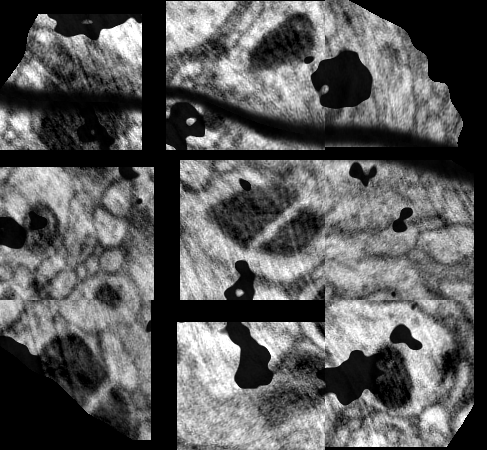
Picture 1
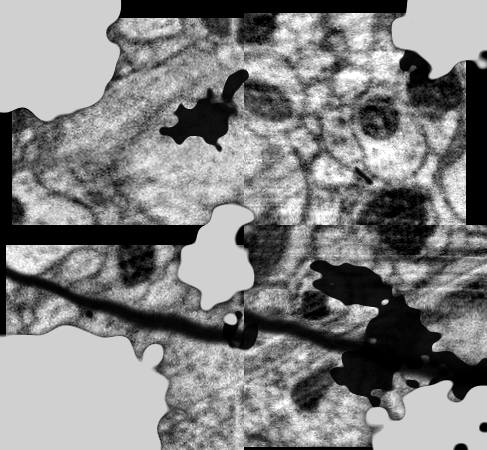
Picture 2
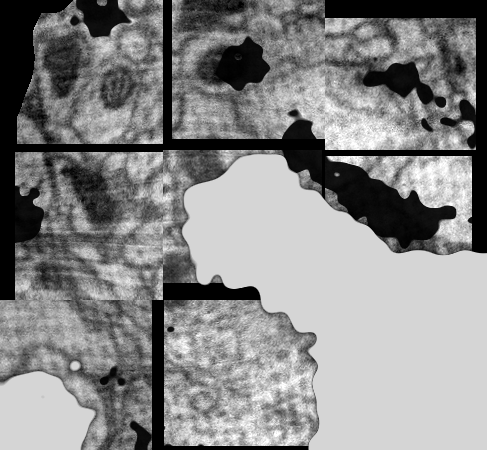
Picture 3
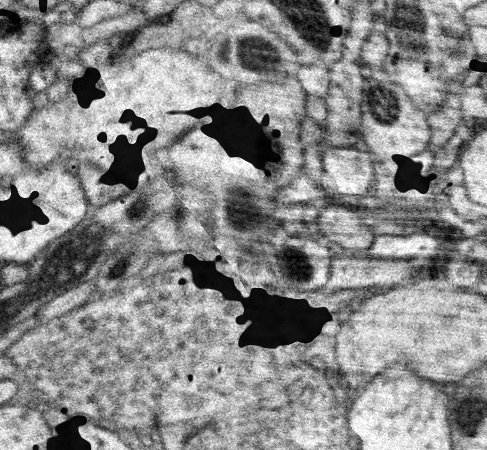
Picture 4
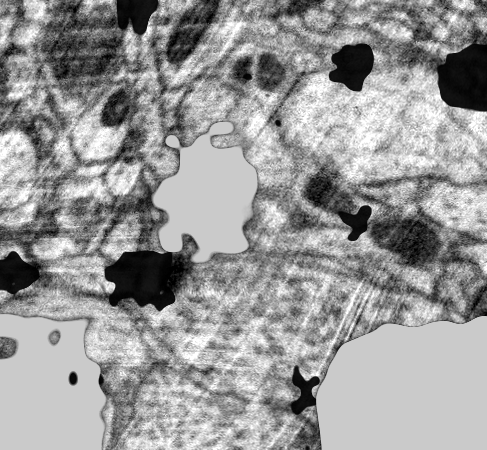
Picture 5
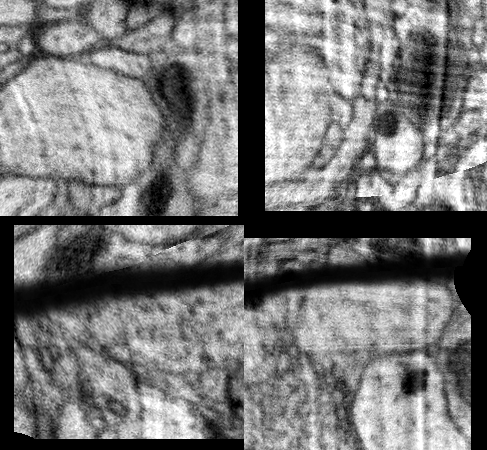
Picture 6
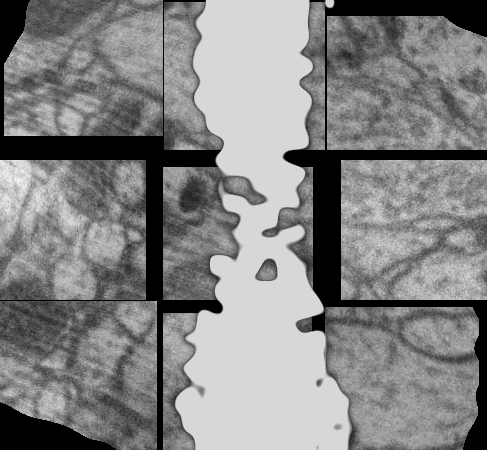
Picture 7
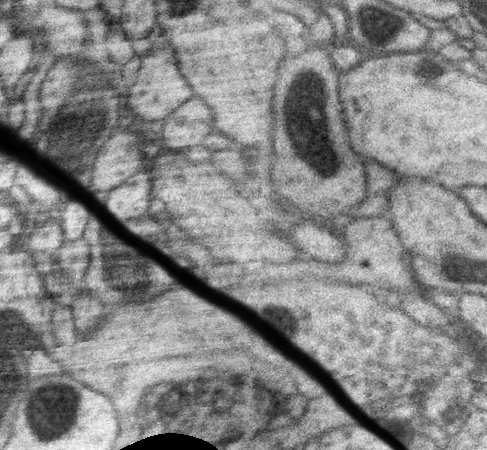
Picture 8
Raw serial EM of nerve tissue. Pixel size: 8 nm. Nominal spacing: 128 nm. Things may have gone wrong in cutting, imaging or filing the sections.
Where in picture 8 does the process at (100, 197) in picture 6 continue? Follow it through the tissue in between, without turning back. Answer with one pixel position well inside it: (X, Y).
(378, 181)

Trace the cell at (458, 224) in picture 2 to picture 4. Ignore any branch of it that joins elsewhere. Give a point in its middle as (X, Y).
(471, 210)

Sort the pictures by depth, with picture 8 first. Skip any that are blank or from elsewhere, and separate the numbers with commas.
8, 7, 6, 5, 4, 3, 2, 1

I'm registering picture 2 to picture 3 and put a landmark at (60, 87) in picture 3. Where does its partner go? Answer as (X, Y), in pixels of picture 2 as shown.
(432, 128)

